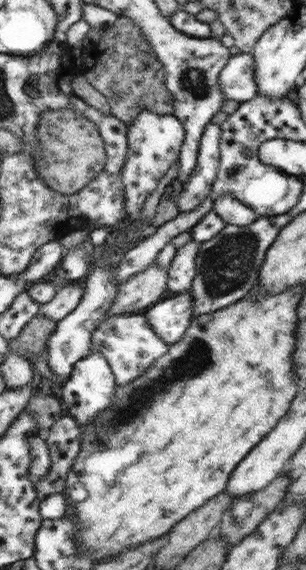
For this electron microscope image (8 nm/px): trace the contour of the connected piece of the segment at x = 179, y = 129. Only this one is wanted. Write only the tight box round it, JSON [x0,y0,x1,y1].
[120,109,186,228]

